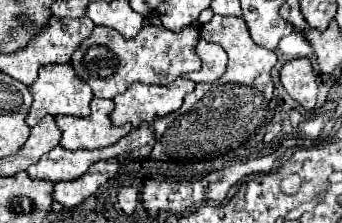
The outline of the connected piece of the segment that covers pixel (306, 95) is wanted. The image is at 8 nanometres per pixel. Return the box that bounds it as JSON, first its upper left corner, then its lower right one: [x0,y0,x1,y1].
[280,59,318,109]

